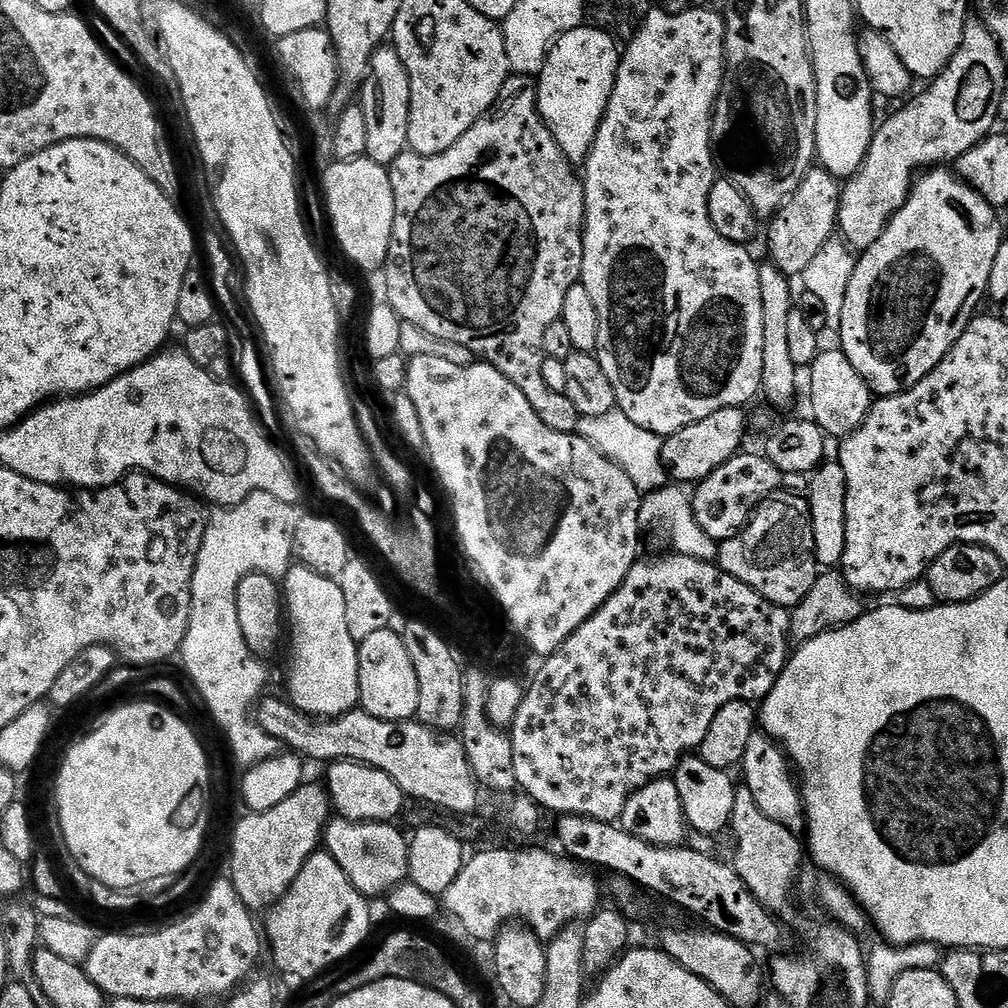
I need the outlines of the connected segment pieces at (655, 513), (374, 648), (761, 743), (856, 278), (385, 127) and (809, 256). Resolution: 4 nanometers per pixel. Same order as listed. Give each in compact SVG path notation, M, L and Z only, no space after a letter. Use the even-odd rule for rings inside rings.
M620 409L596 416L581 416L577 435L586 437L604 456L608 456L616 464L626 470L635 488L646 494L640 503L639 522L643 529L656 527L666 530L671 548L677 555L698 558L699 561L713 563L719 559L719 543L710 538L694 518L691 499L681 487L674 484L660 489L668 482L668 475L661 462L663 437L652 431L642 430L640 426L631 422L630 418ZM648 492L652 492L648 495Z
M389 627L359 641L358 647L359 707L362 711L386 722L413 719L418 710L418 674L414 674L414 662L410 654L406 654L403 635Z
M763 730L754 733L746 745L742 771L744 771L743 787L748 788L750 794L754 794L754 802L758 802L766 818L774 818L774 822L782 822L782 826L786 826L791 832L800 834L805 831L804 798L798 787L793 765L784 749Z
M937 166L927 174L921 175L913 183L912 192L909 194L907 202L894 214L886 226L885 232L857 259L853 277L849 280L849 289L846 290L845 305L842 306L841 326L838 331L839 347L846 354L846 358L850 358L850 366L854 366L854 370L858 370L860 377L868 383L868 388L877 397L896 396L899 392L907 392L922 378L926 378L926 374L930 374L934 370L934 366L942 363L944 356L958 342L958 338L962 338L966 326L977 315L976 307L983 300L985 302L988 296L988 283L991 270L994 267L994 260L998 255L1000 244L1006 240L1004 228L1000 225L1000 216L1001 213L993 208L990 202L986 202L986 198L982 198L982 194L965 184L947 167Z
M385 46L374 54L368 77L358 92L358 103L366 114L367 159L391 166L408 148L410 130L410 78L395 48Z
M813 166L802 178L798 190L786 201L783 208L771 217L772 225L767 225L768 252L773 263L789 278L803 277L810 262L817 257L822 246L833 239L839 218L840 193L842 184L824 168Z

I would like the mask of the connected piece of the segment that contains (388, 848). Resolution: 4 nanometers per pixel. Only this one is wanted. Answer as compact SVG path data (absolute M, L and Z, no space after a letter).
M329 819L322 837L323 847L336 859L338 866L350 878L352 885L369 898L383 897L397 884L408 880L408 841L407 835L396 829L395 823L355 824L353 820Z

